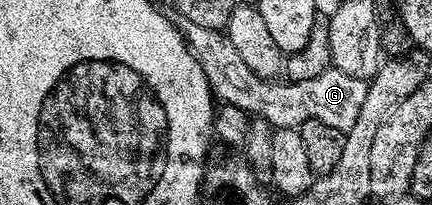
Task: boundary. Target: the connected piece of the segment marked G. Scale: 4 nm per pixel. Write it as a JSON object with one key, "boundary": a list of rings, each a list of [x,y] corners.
{"boundary":[[[190,23],[183,28],[183,33],[188,48],[192,50],[192,56],[202,65],[208,85],[221,104],[229,103],[247,111],[249,116],[265,119],[274,129],[299,129],[304,120],[317,119],[322,121],[322,125],[330,125],[347,133],[354,121],[358,121],[358,109],[362,109],[362,101],[366,101],[368,92],[368,83],[365,80],[349,77],[334,66],[327,67],[311,81],[290,83],[263,79],[246,65],[246,61],[242,61],[242,57],[238,57],[238,49],[234,49],[224,31],[202,29],[202,25]]]}

